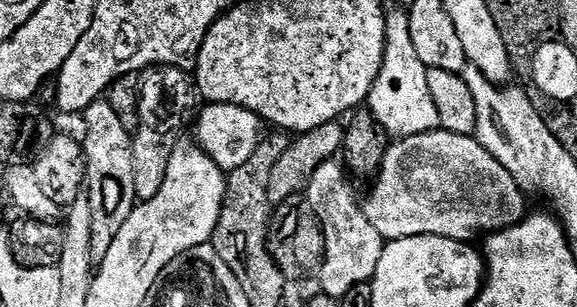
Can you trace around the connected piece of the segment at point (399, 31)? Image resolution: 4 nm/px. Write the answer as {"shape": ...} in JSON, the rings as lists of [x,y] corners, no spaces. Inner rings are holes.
{"shape":[[[392,18],[388,21],[388,41],[384,47],[384,61],[378,78],[368,94],[366,108],[371,112],[377,125],[392,138],[417,136],[440,128],[438,110],[434,106],[434,98],[430,98],[428,69],[418,58],[414,42],[403,19]]]}

